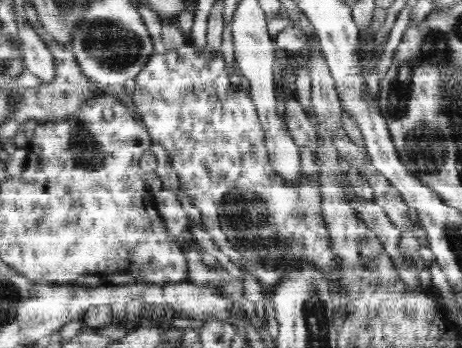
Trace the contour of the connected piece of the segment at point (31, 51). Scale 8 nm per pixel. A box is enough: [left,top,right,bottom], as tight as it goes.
[16,17,56,83]

